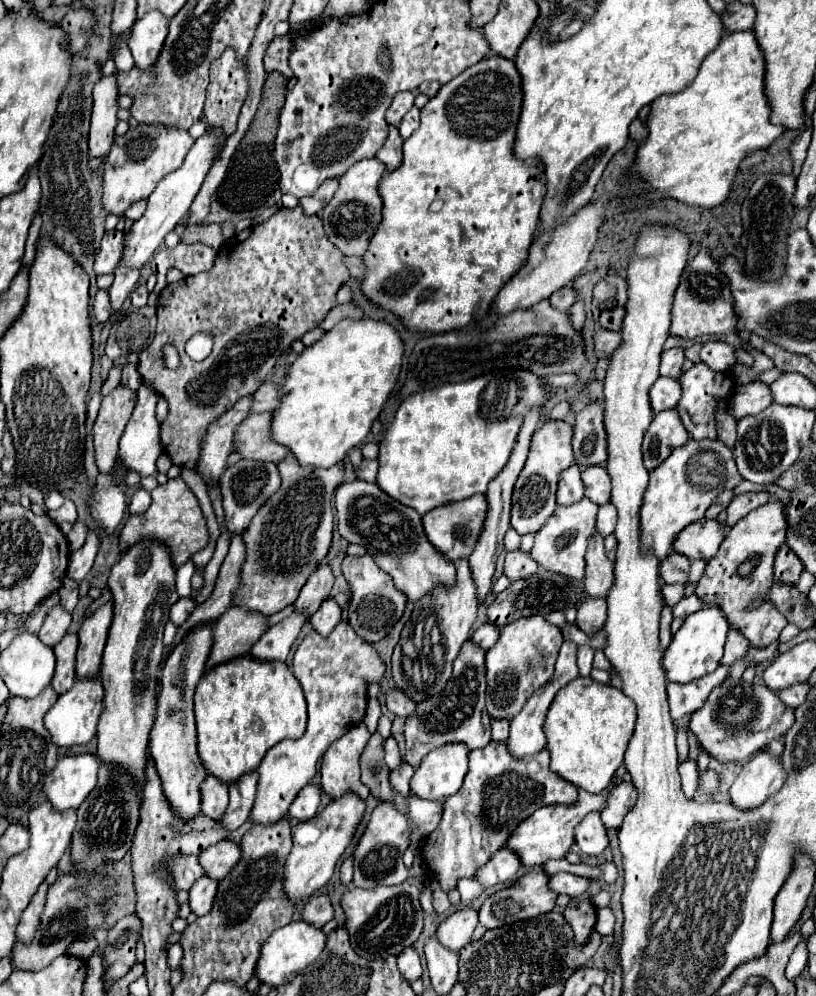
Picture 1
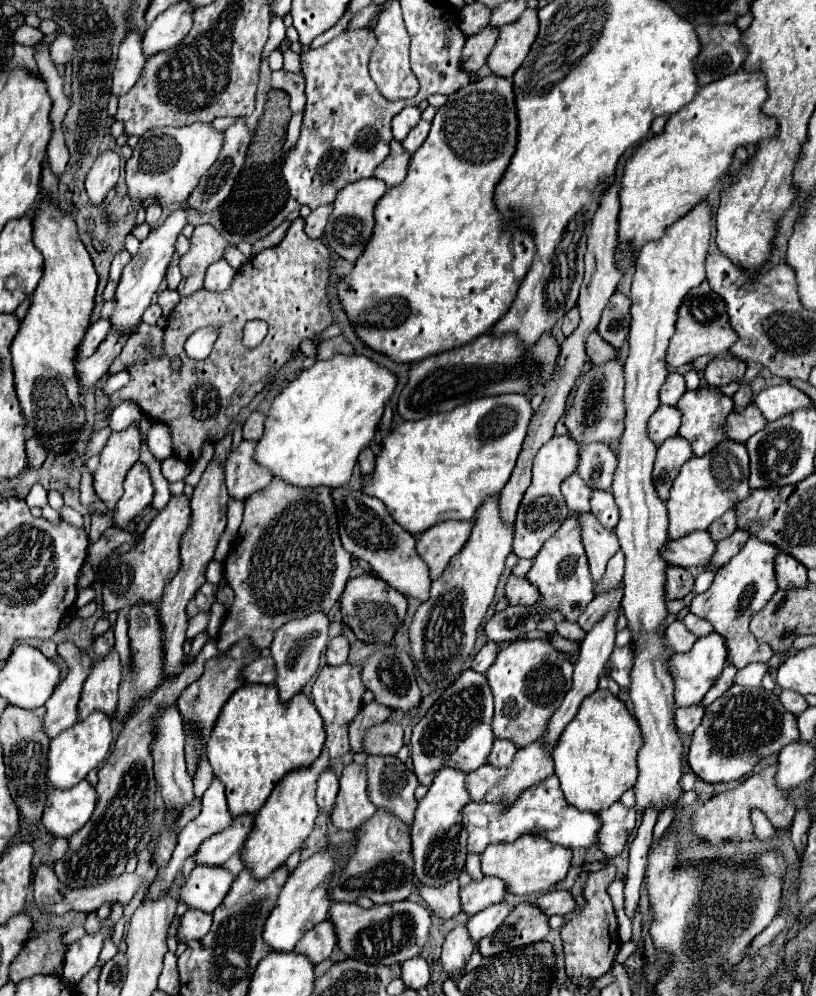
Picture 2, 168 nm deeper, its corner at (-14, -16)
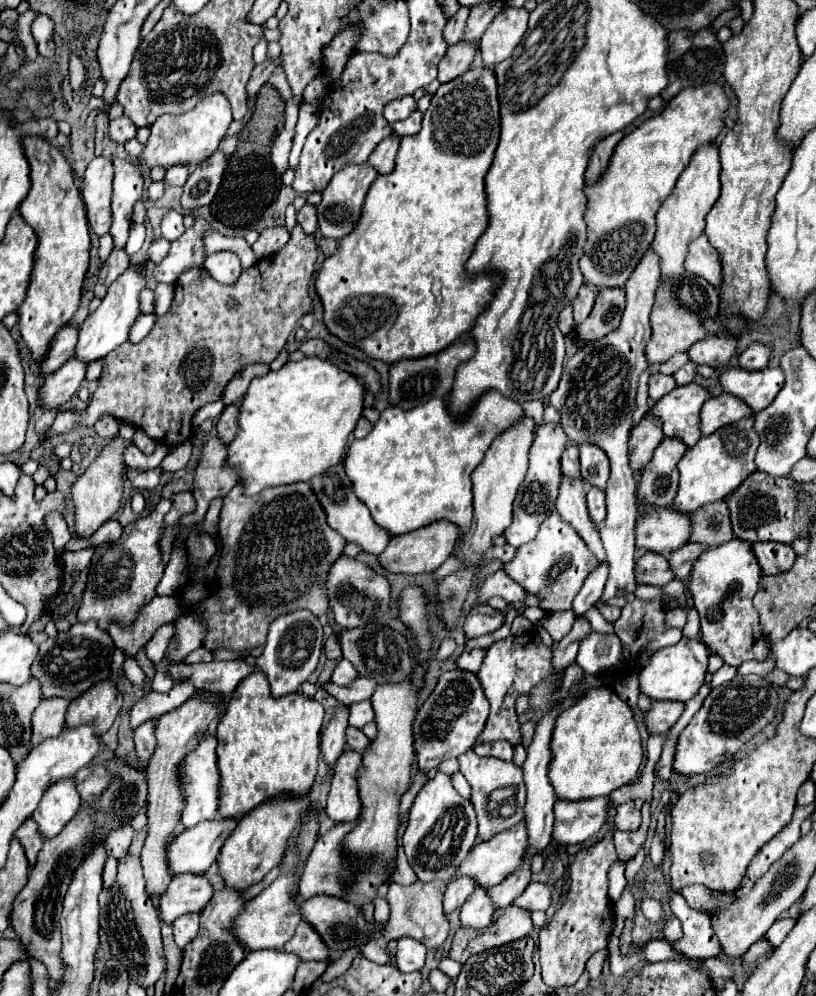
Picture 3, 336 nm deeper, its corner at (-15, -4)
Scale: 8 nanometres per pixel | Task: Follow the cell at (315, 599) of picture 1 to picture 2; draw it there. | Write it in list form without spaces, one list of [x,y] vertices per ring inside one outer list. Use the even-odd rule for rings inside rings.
[[[313,612],[311,616],[283,624],[283,628],[275,632],[275,638],[271,642],[271,658],[275,660],[277,676],[273,686],[277,688],[281,702],[289,702],[317,674],[321,652],[327,648],[327,640],[329,640],[327,630],[329,630],[327,616],[323,612]]]

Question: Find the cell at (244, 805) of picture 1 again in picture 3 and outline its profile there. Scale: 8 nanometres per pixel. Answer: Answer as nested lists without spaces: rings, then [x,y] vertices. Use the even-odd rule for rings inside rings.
[[[220,818],[200,822],[178,834],[168,846],[172,874],[204,874],[218,858],[222,844],[236,826],[236,818]]]

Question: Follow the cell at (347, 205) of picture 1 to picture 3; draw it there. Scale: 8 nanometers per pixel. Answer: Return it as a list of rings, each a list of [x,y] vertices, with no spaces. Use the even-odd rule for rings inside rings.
[[[370,164],[348,166],[348,168],[342,168],[342,172],[336,172],[336,176],[330,180],[328,188],[322,192],[322,202],[318,204],[318,226],[320,226],[322,236],[342,240],[356,228],[356,224],[360,220],[364,198],[370,190],[372,182],[376,180],[376,176],[378,176],[378,172]]]

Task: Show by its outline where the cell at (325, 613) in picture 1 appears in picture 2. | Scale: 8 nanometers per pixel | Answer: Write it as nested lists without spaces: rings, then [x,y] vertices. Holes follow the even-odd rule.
[[[337,636],[329,642],[327,646],[327,664],[329,666],[341,666],[345,660],[347,660],[347,654],[349,654],[349,642],[345,636]]]

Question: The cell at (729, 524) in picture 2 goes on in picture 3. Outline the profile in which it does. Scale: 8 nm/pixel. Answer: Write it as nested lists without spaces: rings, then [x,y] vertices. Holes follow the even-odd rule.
[[[724,500],[716,504],[706,504],[692,512],[692,540],[708,546],[720,546],[734,538],[730,524],[730,510]]]

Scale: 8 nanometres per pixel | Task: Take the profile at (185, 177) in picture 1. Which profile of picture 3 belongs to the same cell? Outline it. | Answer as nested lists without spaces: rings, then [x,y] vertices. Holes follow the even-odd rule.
[[[146,262],[130,264],[126,268],[126,272],[120,274],[120,278],[112,282],[112,286],[108,288],[106,296],[102,298],[102,304],[98,306],[98,310],[92,312],[80,324],[80,336],[78,336],[78,344],[76,344],[76,354],[74,356],[82,358],[86,362],[92,362],[96,358],[102,358],[102,356],[110,354],[118,346],[122,346],[128,340],[132,324],[142,314],[140,312],[140,300],[138,300],[138,296],[140,296],[140,292],[144,288],[146,288]]]

